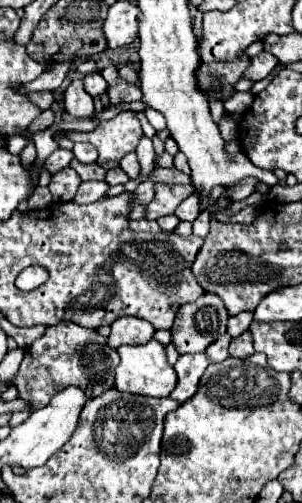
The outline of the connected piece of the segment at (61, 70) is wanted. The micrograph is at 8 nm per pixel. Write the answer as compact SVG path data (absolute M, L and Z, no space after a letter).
M59 64L53 70L43 72L37 80L33 80L29 84L23 84L17 92L19 94L29 94L29 92L37 92L37 90L51 90L51 92L55 92L61 86L61 82L65 80L67 70L69 70L67 64Z

